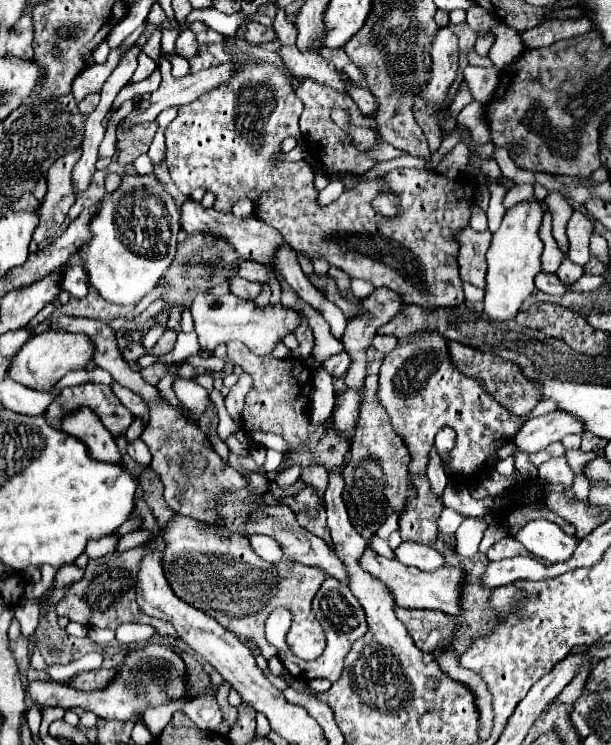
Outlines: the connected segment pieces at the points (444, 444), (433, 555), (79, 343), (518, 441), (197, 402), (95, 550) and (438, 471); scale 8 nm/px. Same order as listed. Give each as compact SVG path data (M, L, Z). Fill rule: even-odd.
M444 426L444 428L436 434L436 442L434 442L434 446L438 448L440 456L444 456L444 458L446 458L446 456L450 454L450 450L452 450L454 442L456 442L456 432L454 432L452 428Z
M404 540L394 550L394 558L406 566L416 566L420 570L436 570L444 564L444 554L436 552L432 546L414 540Z
M48 330L38 336L32 336L22 346L22 350L10 362L8 376L26 388L48 392L54 388L54 384L64 374L86 368L88 360L92 360L92 342L88 338L84 338L84 334L64 334L64 332Z
M554 410L546 416L526 420L514 438L514 446L518 452L532 454L544 450L552 442L560 442L566 434L582 434L580 422L572 422L568 414Z
M178 378L174 382L174 392L176 396L184 402L186 406L186 412L188 414L194 414L196 418L196 424L198 424L198 418L200 414L210 406L210 396L208 392L194 380L184 380L184 378Z
M104 536L96 542L88 542L86 546L86 554L90 558L100 558L100 556L106 556L106 554L112 554L112 550L116 548L118 544L118 538L116 536Z
M436 448L430 450L430 462L428 462L428 472L426 474L428 474L428 480L432 484L432 492L442 496L442 490L448 484L448 476L444 474L444 466L442 466L442 460L440 460Z

